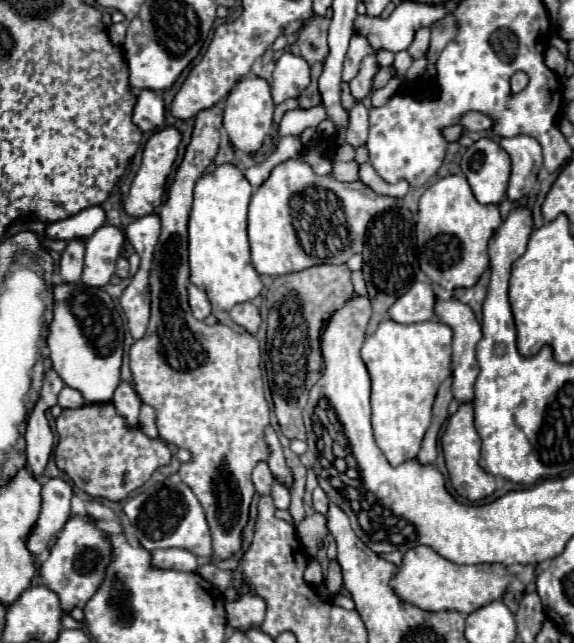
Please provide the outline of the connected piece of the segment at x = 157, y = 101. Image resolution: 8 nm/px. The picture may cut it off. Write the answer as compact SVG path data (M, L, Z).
M142 90L134 106L134 124L142 132L154 132L164 124L164 102L152 90Z

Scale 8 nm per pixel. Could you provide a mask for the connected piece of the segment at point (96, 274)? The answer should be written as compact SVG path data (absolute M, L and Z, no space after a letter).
M104 224L90 236L90 240L86 240L86 256L82 272L82 282L86 286L102 288L110 282L116 258L122 252L122 242L124 234L110 224Z

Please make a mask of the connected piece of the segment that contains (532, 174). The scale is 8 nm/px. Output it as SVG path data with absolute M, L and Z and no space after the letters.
M514 136L502 138L500 146L512 158L512 176L506 196L516 202L528 196L536 184L540 166L542 166L542 148L532 136Z

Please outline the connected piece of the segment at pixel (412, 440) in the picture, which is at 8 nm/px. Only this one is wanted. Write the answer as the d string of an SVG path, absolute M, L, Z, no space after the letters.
M384 320L378 324L378 330L364 340L362 360L372 378L374 440L392 466L418 456L420 442L430 426L438 386L450 376L450 358L452 330L438 320L418 324Z

